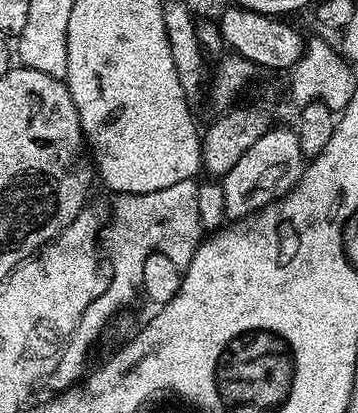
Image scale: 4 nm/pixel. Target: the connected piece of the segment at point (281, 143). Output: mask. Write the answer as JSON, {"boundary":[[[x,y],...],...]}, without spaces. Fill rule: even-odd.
{"boundary":[[[280,125],[274,126],[267,133],[263,133],[263,137],[259,137],[259,141],[255,141],[255,145],[251,145],[251,149],[243,153],[243,157],[239,157],[238,163],[231,168],[231,173],[227,173],[220,180],[225,214],[230,220],[245,219],[262,211],[267,204],[285,195],[301,180],[303,158],[297,134],[296,130],[288,131]]]}

